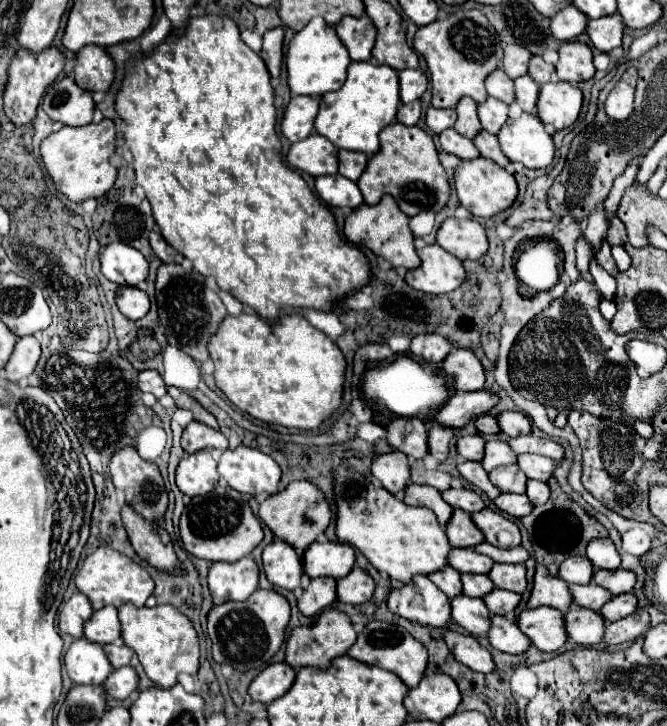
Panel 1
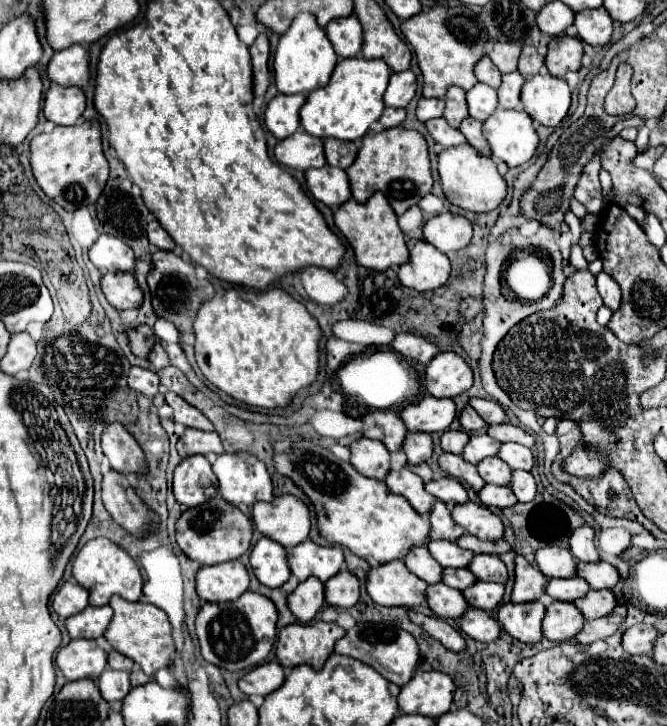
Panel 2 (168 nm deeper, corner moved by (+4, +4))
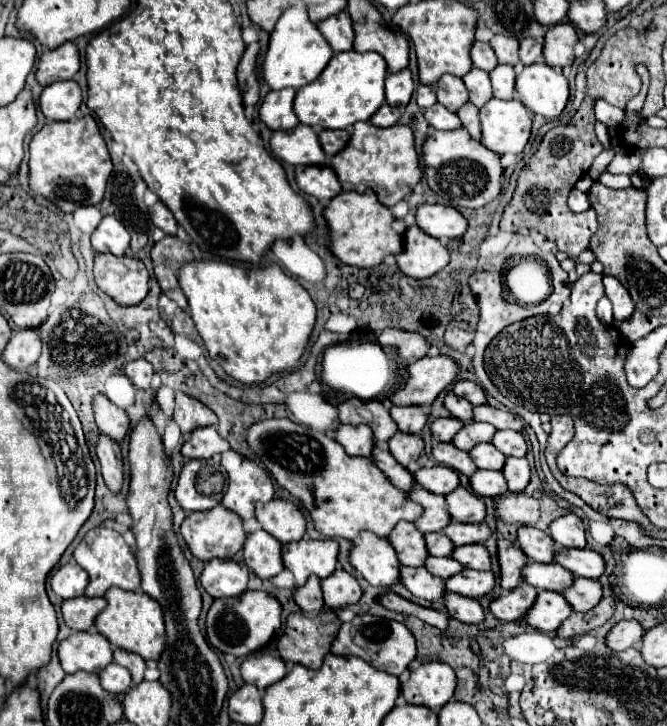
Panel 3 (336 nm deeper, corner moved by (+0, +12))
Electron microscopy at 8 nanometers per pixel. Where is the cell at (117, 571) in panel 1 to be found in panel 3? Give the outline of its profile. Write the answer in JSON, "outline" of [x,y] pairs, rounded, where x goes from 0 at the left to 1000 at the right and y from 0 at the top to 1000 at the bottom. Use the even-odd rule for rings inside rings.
{"outline":[[[138,727],[120,744],[111,758],[111,771],[132,788],[135,802],[129,807],[129,821],[156,821],[162,810],[177,807],[183,813],[207,813],[210,810],[210,788],[204,782],[204,769],[198,766],[195,752],[186,741],[165,727]]]}

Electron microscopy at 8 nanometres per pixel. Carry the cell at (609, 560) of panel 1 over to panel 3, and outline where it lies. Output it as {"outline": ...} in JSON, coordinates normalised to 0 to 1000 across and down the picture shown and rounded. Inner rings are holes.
{"outline":[[[846,708],[822,725],[822,736],[831,747],[849,755],[876,755],[879,752],[879,727],[864,708]]]}

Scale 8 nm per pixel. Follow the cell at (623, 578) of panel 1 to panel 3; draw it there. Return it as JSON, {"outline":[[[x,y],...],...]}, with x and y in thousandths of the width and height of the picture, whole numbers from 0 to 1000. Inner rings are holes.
{"outline":[[[834,752],[831,774],[873,796],[900,796],[906,788],[906,771],[897,760],[885,755],[849,755]]]}

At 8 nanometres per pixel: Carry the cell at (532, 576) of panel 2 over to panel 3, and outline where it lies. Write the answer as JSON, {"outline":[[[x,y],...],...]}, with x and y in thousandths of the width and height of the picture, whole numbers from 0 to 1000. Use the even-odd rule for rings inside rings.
{"outline":[[[747,738],[747,777],[750,777],[750,810],[768,813],[780,802],[780,777],[786,774],[786,760],[774,755],[771,747]]]}

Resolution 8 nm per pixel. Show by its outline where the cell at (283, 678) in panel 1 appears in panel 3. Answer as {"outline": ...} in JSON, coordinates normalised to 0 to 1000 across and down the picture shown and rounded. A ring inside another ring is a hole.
{"outline":[[[375,904],[363,912],[363,934],[372,942],[384,942],[390,950],[414,942],[429,931],[429,915],[414,904]]]}

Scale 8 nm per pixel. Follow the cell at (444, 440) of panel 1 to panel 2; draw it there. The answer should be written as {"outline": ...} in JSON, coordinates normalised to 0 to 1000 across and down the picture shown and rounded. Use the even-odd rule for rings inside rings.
{"outline":[[[615,595],[606,612],[606,623],[615,639],[642,636],[648,628],[648,601],[636,595]]]}

